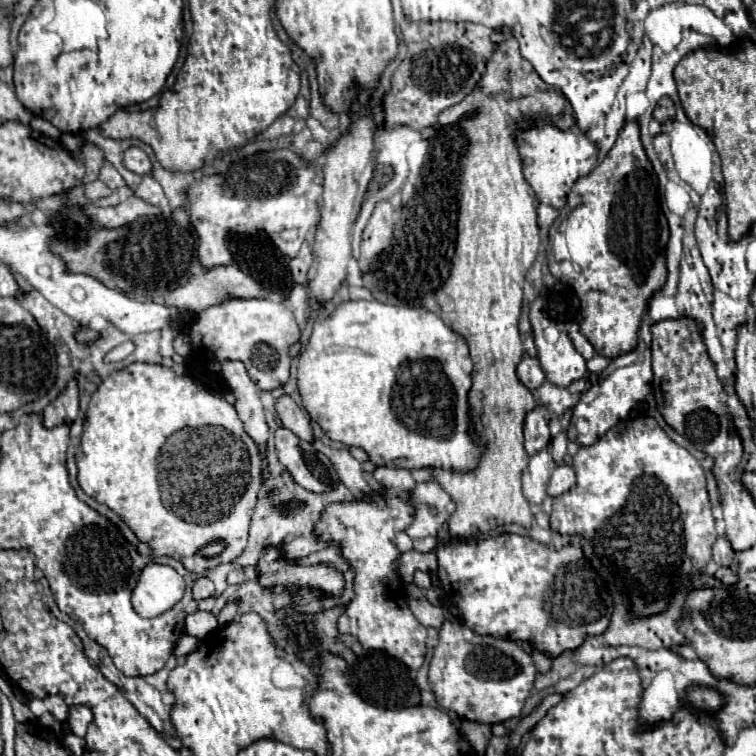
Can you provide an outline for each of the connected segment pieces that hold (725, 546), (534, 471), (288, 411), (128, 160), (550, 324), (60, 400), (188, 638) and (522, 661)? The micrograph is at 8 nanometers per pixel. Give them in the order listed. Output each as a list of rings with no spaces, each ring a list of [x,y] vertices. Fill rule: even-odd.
[[[718,537],[716,543],[714,543],[714,547],[712,547],[712,559],[714,559],[718,565],[730,567],[732,561],[734,561],[734,555],[736,555],[736,551],[732,549],[730,541],[728,541],[726,537]]]
[[[546,449],[530,457],[528,469],[524,471],[524,495],[530,503],[540,505],[546,499],[550,473],[552,473],[552,457]]]
[[[284,395],[276,401],[276,411],[286,429],[296,433],[296,437],[314,443],[314,431],[310,427],[310,419],[304,415],[304,411],[294,403],[292,397]]]
[[[130,147],[124,151],[124,165],[126,165],[126,169],[130,169],[138,175],[150,175],[152,173],[150,159],[140,147]]]
[[[556,281],[552,289],[544,287],[540,295],[530,303],[530,323],[534,331],[534,343],[538,349],[540,365],[546,373],[546,379],[558,387],[568,387],[572,381],[582,379],[586,373],[586,361],[572,345],[572,339],[568,337],[570,327],[574,323],[580,325],[582,313],[580,313],[580,299],[576,297],[574,289],[566,283]]]
[[[70,379],[66,389],[46,405],[42,417],[46,427],[54,427],[60,423],[72,423],[78,415],[78,379]]]
[[[182,635],[180,641],[178,641],[178,645],[176,645],[176,649],[174,649],[174,655],[176,655],[176,657],[186,657],[188,653],[196,651],[196,645],[198,645],[198,643],[200,643],[200,641],[198,641],[196,637],[192,637],[192,635]]]
[[[444,621],[430,661],[430,685],[440,707],[476,723],[502,723],[518,717],[532,691],[536,667],[532,657],[510,639],[476,635],[462,623]]]

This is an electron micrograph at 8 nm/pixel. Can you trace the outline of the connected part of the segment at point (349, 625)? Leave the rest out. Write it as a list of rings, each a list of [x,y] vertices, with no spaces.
[[[376,467],[374,477],[386,487],[386,495],[370,501],[330,505],[316,525],[316,533],[338,543],[344,559],[348,559],[356,571],[356,597],[350,601],[346,613],[338,619],[340,633],[354,635],[364,647],[386,651],[416,671],[422,667],[426,655],[426,627],[422,627],[408,609],[404,583],[394,571],[394,563],[400,553],[392,543],[394,535],[412,523],[410,495],[416,481],[408,469],[388,467]]]

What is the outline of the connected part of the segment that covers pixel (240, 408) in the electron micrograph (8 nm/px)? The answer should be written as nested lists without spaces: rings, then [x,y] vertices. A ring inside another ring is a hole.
[[[224,361],[222,363],[222,377],[226,379],[226,383],[232,389],[232,395],[236,399],[234,407],[244,423],[246,433],[256,441],[262,461],[264,461],[264,467],[266,467],[266,453],[268,453],[266,443],[270,437],[270,429],[264,419],[264,409],[260,403],[258,389],[250,381],[246,367],[240,361]]]

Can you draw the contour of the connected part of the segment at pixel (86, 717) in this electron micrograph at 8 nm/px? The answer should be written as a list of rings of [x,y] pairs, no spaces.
[[[84,705],[70,707],[70,719],[68,719],[68,723],[70,723],[74,735],[84,737],[88,725],[92,723],[92,711],[88,707],[84,707]]]

